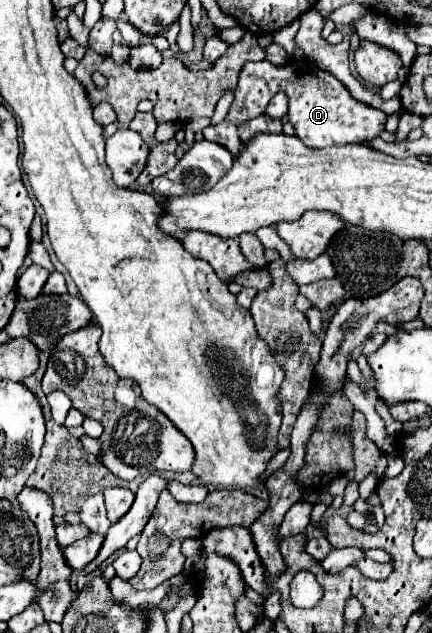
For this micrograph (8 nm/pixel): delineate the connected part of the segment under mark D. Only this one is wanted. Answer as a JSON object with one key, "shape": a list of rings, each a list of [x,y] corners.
{"shape":[[[268,60],[248,62],[240,74],[234,102],[228,110],[226,120],[242,124],[264,114],[270,98],[280,90],[286,92],[290,98],[290,122],[294,124],[298,138],[308,148],[326,148],[334,144],[342,146],[350,142],[372,140],[384,130],[384,112],[354,100],[350,92],[344,90],[344,84],[340,80],[336,80],[332,74],[318,68],[310,60],[292,60],[286,66],[274,66]]]}

